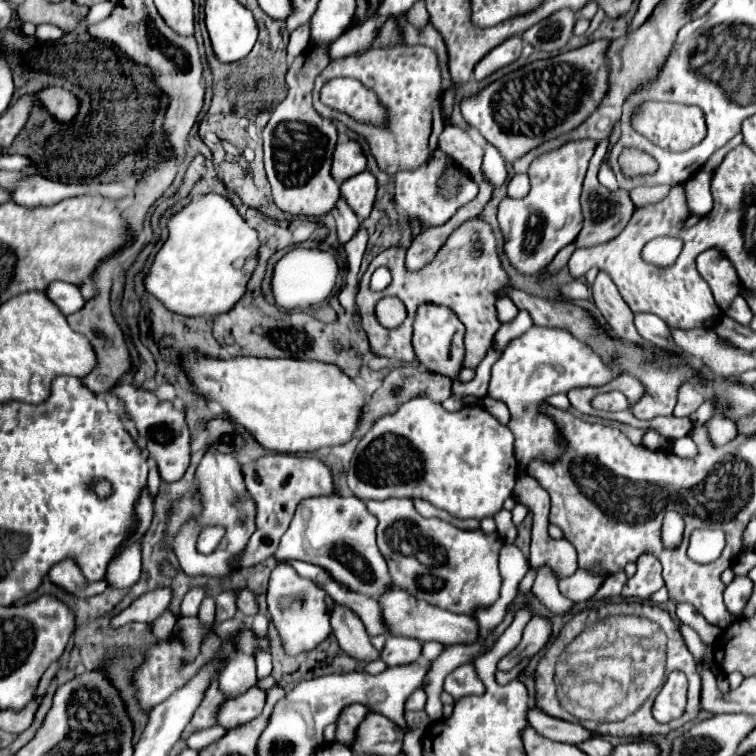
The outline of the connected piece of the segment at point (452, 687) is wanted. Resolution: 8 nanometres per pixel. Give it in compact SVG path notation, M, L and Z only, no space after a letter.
M462 664L458 666L454 672L450 672L444 680L444 690L454 698L460 700L462 696L468 694L484 694L484 684L480 682L480 678L476 678L476 668L474 664Z

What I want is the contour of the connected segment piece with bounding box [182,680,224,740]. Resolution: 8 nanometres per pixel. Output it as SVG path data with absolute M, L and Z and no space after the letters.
M214 680L214 682L212 682L212 686L208 688L208 694L206 694L206 696L204 696L204 700L202 700L202 704L198 706L198 710L196 710L194 718L192 718L192 720L190 720L190 724L186 726L186 730L184 730L184 734L182 734L182 740L184 740L192 730L214 726L214 724L216 724L214 714L216 714L218 706L220 706L222 702L224 702L224 696L222 696L222 692L218 690L218 682Z

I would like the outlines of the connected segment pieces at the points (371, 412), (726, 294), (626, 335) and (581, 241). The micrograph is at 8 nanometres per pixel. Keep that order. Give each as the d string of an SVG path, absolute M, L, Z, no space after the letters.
M398 364L394 366L382 380L382 386L370 396L370 400L366 402L364 410L362 410L362 418L360 418L360 426L358 426L358 432L356 436L360 438L374 420L380 420L384 414L392 414L396 412L404 402L410 402L412 398L418 398L418 396L430 396L430 390L432 390L432 400L434 402L444 402L446 398L452 396L452 380L446 378L444 374L434 374L434 372L426 372L414 364Z
M710 248L710 250L704 250L696 258L696 268L698 268L700 276L712 288L712 294L714 294L718 306L722 310L726 310L730 306L730 302L742 290L742 284L740 284L740 280L736 276L734 266L730 264L730 260L724 254L720 254L718 250Z
M600 272L596 282L594 282L594 302L596 302L600 314L606 318L606 322L610 324L610 328L614 330L616 336L620 336L622 340L642 344L640 334L636 332L636 326L634 326L632 310L622 300L612 278L604 272Z
M616 190L616 192L610 192L610 194L602 194L604 198L600 198L600 194L590 194L588 198L582 198L582 214L584 214L584 228L580 230L578 238L576 238L576 246L582 246L582 248L590 248L590 246L596 246L596 244L602 244L602 242L608 242L608 238L614 238L614 236L608 236L608 234L620 234L624 230L624 226L628 224L630 216L632 216L632 200L628 196L628 192L624 190Z

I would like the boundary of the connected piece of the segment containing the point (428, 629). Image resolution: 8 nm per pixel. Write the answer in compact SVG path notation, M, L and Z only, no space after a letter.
M390 586L384 592L384 596L378 598L378 604L380 604L384 628L390 636L406 636L406 638L416 638L420 642L434 640L440 644L472 644L472 642L476 642L478 624L472 616L440 610L424 600L416 600L412 594L408 594L406 590L400 590L398 586Z

